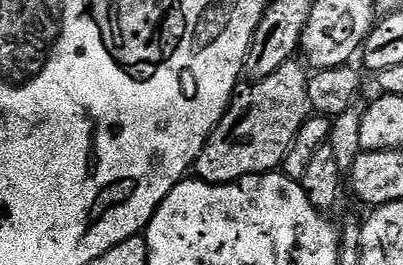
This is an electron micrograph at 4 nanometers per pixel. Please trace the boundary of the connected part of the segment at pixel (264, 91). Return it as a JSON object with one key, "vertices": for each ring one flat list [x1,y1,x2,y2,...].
{"vertices":[[293,58,278,66,268,78,249,83,249,88,241,87,232,97,218,126,208,135,194,165,195,175,208,184,232,184,244,176,277,171,283,165,302,122,310,115,309,79,309,69]]}

